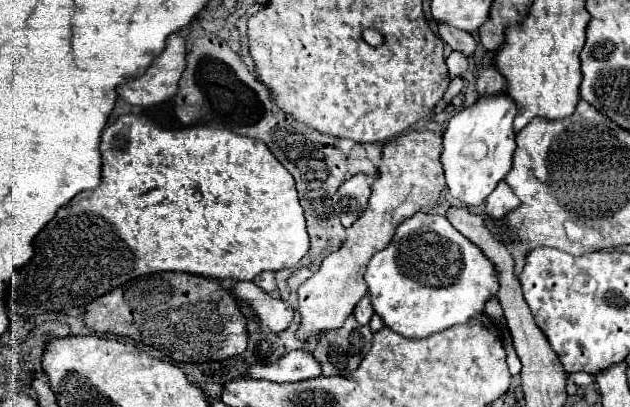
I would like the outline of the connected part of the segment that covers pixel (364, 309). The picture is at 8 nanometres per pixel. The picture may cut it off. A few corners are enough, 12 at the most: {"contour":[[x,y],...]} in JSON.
{"contour":[[371,299],[357,303],[353,315],[361,325],[371,321]]}

